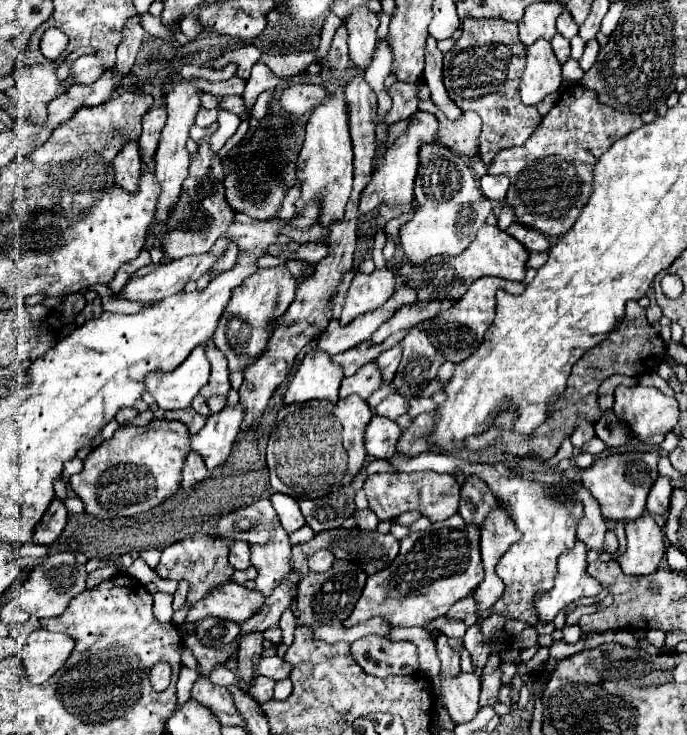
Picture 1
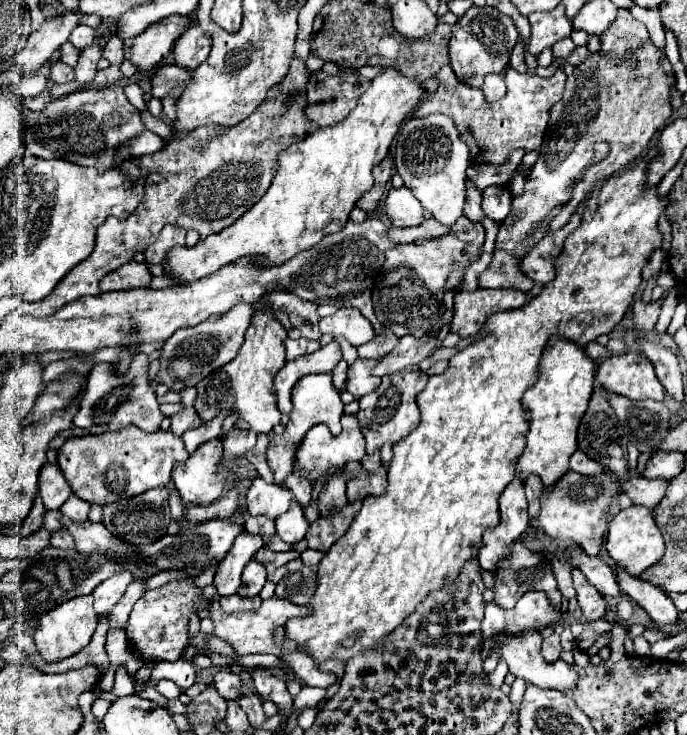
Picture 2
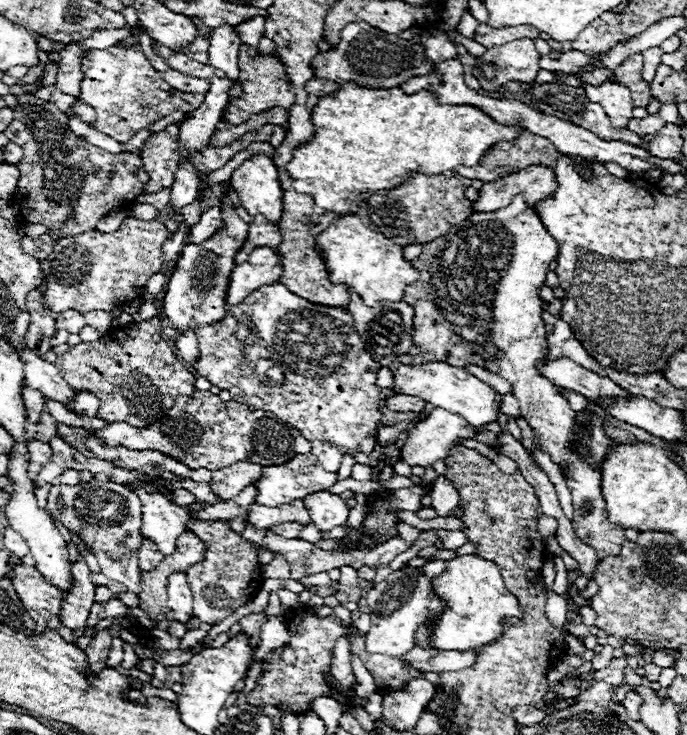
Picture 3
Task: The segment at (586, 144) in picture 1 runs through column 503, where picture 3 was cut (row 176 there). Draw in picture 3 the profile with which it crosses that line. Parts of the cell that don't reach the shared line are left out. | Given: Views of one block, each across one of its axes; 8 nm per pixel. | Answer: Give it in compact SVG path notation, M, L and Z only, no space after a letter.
M170 124L166 130L150 136L140 152L144 168L150 176L148 188L150 192L162 190L172 186L174 174L180 164L180 150L178 150L178 124Z

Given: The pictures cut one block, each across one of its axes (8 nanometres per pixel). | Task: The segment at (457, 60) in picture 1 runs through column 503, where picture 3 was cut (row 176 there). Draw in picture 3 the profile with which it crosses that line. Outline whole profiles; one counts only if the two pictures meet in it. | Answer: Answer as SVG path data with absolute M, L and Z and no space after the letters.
M30 92L18 94L16 98L14 120L6 128L6 136L24 150L24 158L16 164L20 178L12 196L12 204L16 206L18 202L16 208L24 224L44 224L58 238L76 236L94 230L98 220L112 208L132 202L144 192L150 176L138 154L108 154L74 134L68 128L70 116L60 112L52 102L44 102Z

